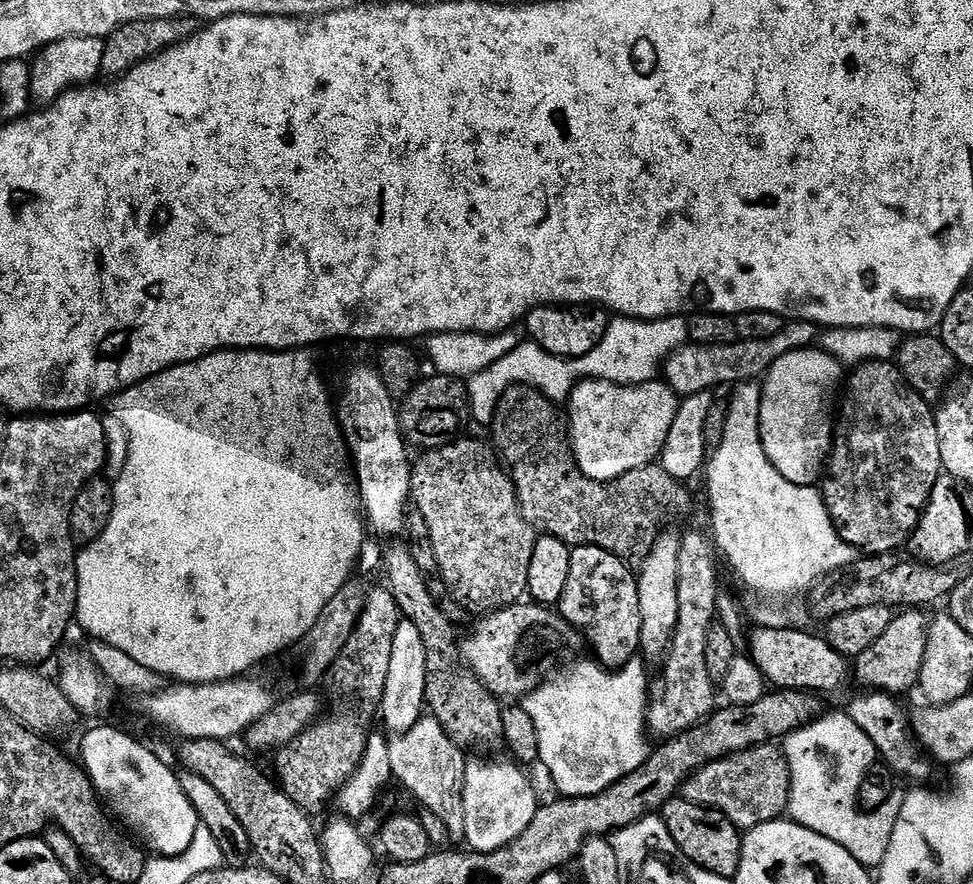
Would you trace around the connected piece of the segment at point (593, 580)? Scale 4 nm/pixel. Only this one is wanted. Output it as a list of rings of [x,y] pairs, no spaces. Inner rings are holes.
[[[581,544],[579,546],[573,547],[571,549],[572,557],[570,558],[570,572],[569,578],[566,581],[566,588],[562,592],[562,596],[558,603],[559,615],[563,616],[564,621],[567,624],[572,625],[574,628],[579,628],[581,633],[587,638],[590,643],[590,648],[596,651],[595,659],[599,661],[601,665],[604,666],[623,666],[628,663],[629,660],[633,659],[640,652],[640,642],[639,635],[642,632],[642,614],[639,613],[639,596],[638,588],[639,582],[637,580],[637,573],[635,571],[631,572],[629,565],[625,561],[620,560],[614,554],[610,554],[606,550],[601,548],[596,548],[593,544]]]

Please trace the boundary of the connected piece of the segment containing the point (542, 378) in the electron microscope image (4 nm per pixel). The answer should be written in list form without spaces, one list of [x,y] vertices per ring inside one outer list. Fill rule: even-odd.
[[[523,342],[516,344],[512,352],[486,370],[467,381],[468,401],[472,407],[471,419],[477,420],[486,426],[493,423],[493,413],[501,396],[512,385],[528,385],[546,396],[553,402],[564,402],[572,395],[572,360],[565,360],[562,356],[552,356],[546,350],[542,350],[537,344]]]

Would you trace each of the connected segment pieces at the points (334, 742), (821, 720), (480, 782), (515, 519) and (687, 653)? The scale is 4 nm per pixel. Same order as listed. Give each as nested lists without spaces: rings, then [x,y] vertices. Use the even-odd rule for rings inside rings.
[[[344,712],[341,716],[321,719],[306,729],[297,739],[283,749],[280,760],[280,778],[284,782],[282,790],[291,800],[305,810],[320,808],[328,799],[335,797],[348,779],[355,774],[368,752],[368,720],[360,712]]]
[[[839,706],[823,707],[812,721],[808,721],[790,735],[792,756],[790,752],[790,772],[794,777],[794,796],[801,800],[820,820],[825,820],[831,831],[849,848],[881,862],[893,850],[895,836],[899,831],[898,823],[888,828],[888,840],[880,840],[880,844],[868,844],[868,828],[872,828],[872,816],[878,810],[873,798],[874,778],[878,774],[878,766],[882,766],[886,753],[874,738],[859,722],[844,712]],[[844,816],[864,816],[864,824],[856,820],[844,820]]]
[[[511,759],[472,760],[464,765],[464,817],[466,830],[463,839],[473,852],[489,852],[506,847],[522,835],[534,818],[538,807],[536,792],[528,781],[527,771]]]
[[[458,440],[452,444],[442,444],[432,452],[426,453],[420,457],[415,463],[411,473],[411,486],[410,486],[410,500],[418,508],[421,518],[424,520],[423,527],[428,539],[433,548],[438,551],[436,556],[440,560],[458,560],[458,562],[444,562],[440,566],[440,572],[443,580],[446,582],[453,598],[460,604],[480,610],[482,614],[487,614],[491,611],[496,611],[502,608],[512,607],[513,604],[519,603],[525,599],[528,591],[528,574],[530,572],[530,564],[533,562],[535,556],[535,547],[539,540],[539,533],[531,526],[523,517],[520,508],[520,501],[516,488],[512,481],[511,476],[503,468],[497,451],[493,448],[491,443],[484,443],[480,440]]]
[[[672,638],[664,660],[666,666],[662,690],[653,691],[649,699],[646,726],[653,737],[660,736],[662,740],[675,738],[692,728],[701,727],[718,708],[718,688],[710,676],[706,654],[696,656],[696,650],[687,648],[690,646],[684,644],[684,640]]]

